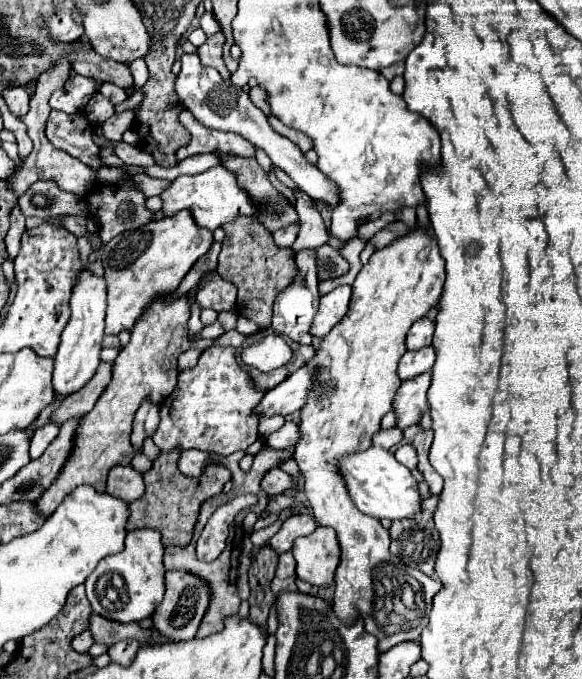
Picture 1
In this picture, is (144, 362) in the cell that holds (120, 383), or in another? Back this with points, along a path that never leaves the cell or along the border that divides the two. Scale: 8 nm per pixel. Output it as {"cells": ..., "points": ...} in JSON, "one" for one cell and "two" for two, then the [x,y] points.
{"cells":"one","points":[[124,368]]}

